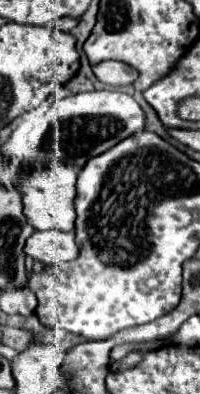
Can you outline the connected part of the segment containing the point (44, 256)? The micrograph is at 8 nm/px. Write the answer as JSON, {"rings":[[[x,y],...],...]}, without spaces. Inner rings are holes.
{"rings":[[[45,230],[33,232],[25,242],[25,254],[41,260],[45,264],[61,264],[69,262],[77,256],[77,244],[73,232],[59,232],[59,230]]]}

